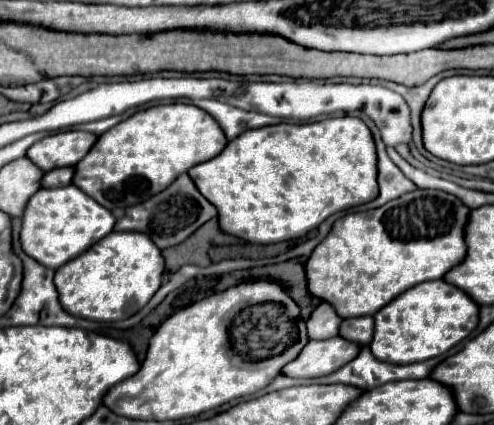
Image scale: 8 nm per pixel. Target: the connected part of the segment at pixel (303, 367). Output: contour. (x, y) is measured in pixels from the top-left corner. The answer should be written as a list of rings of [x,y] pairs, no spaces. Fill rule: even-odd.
[[[340,336],[328,340],[312,340],[308,342],[308,346],[304,346],[294,362],[280,370],[280,374],[290,378],[326,376],[356,358],[356,352],[360,352],[360,346],[346,342]]]

